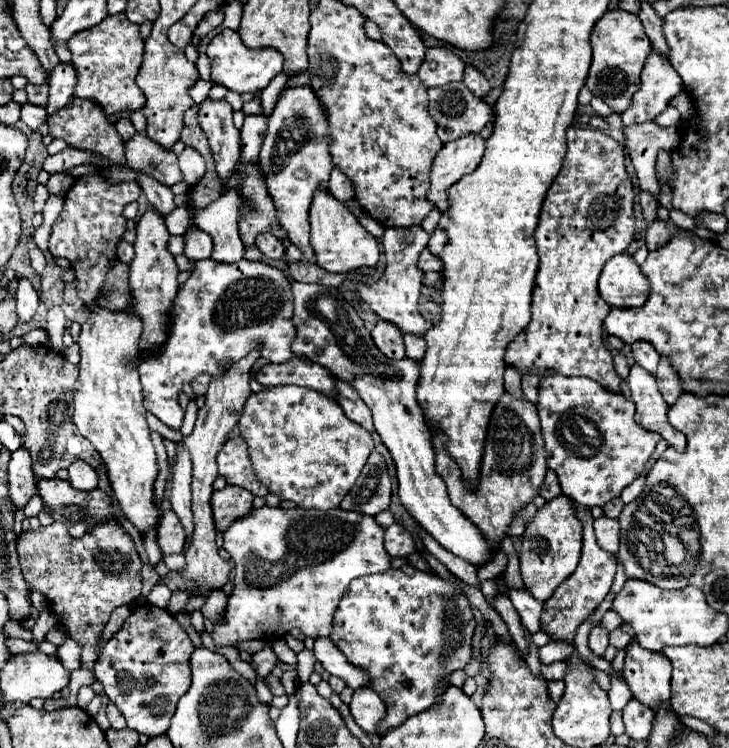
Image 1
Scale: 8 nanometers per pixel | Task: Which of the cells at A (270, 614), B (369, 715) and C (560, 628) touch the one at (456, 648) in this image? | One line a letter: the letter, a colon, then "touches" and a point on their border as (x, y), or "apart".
A: touches (347, 590)
B: touches (384, 704)
C: apart

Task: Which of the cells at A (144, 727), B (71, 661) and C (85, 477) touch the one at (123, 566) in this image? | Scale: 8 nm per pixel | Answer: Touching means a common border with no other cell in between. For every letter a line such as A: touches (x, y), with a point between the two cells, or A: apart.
A: touches (96, 659)
B: touches (79, 645)
C: apart

